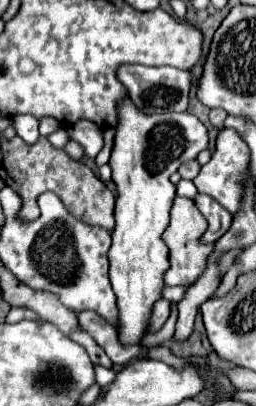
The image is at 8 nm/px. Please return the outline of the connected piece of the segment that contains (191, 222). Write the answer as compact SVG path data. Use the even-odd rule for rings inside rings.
M175 198L171 208L171 220L167 230L163 232L163 242L169 248L169 270L165 272L165 286L187 286L191 280L199 278L199 272L207 264L207 256L211 254L211 244L199 244L199 236L205 232L207 220L195 208L191 198Z

